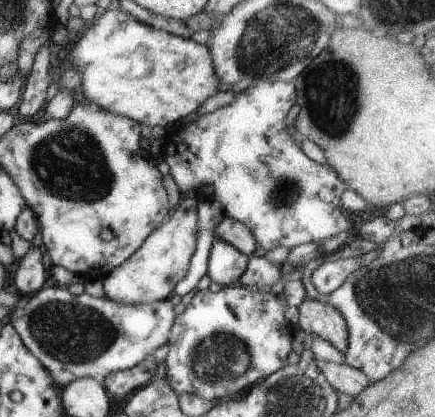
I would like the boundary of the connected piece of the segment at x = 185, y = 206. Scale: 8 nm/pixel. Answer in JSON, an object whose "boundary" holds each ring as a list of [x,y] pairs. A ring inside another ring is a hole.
{"boundary":[[[181,196],[167,219],[143,240],[143,244],[101,279],[102,296],[123,305],[168,299],[175,283],[189,275],[187,267],[196,249],[198,233],[197,205],[197,198]]]}

